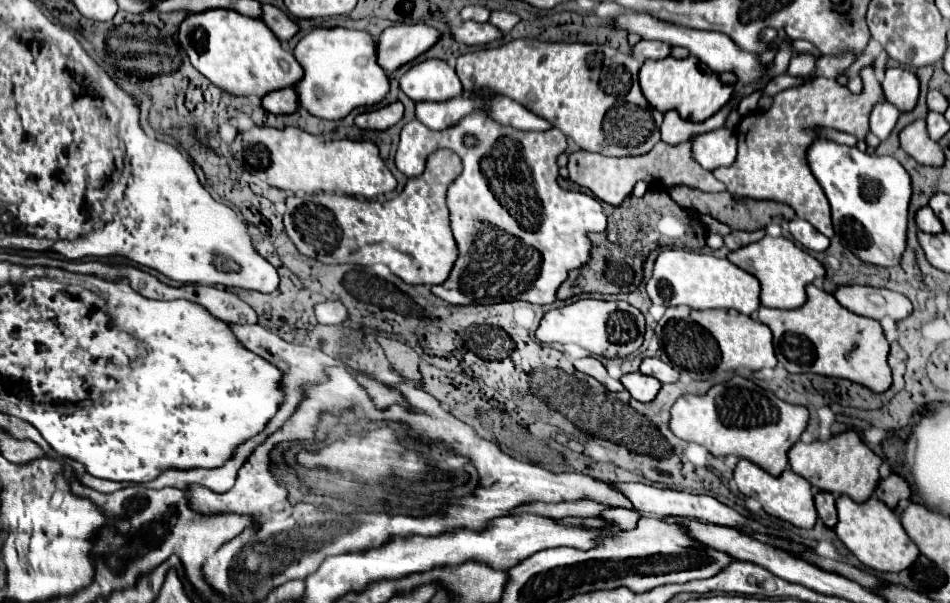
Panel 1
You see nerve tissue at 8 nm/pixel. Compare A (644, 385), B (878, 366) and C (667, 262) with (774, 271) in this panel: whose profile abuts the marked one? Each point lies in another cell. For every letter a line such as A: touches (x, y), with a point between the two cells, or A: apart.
A: apart
B: touches (795, 307)
C: touches (750, 273)

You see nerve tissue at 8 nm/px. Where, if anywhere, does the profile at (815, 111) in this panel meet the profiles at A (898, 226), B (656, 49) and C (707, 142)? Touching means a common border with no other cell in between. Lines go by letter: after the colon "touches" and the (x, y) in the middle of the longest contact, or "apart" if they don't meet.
A: touches (820, 184)
B: apart
C: touches (736, 154)

